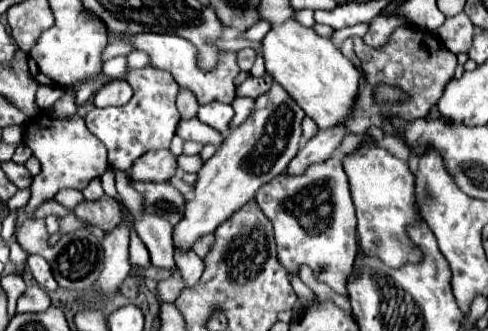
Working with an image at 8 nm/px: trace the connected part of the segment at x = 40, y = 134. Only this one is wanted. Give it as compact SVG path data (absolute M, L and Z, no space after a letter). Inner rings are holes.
M39 115L39 117L29 119L25 129L27 129L25 145L33 151L33 157L39 159L41 173L31 183L29 203L25 207L17 209L17 215L19 215L17 225L25 219L33 219L33 211L43 201L55 197L55 193L59 189L65 189L65 187L85 189L91 179L101 177L109 167L105 145L87 129L81 115L73 115L67 119L55 119L49 115Z

